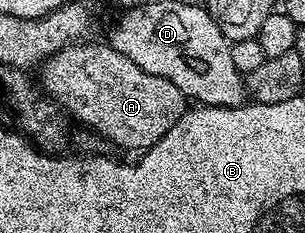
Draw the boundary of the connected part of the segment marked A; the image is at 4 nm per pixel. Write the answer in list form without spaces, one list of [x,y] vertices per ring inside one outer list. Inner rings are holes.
[[[91,42],[72,43],[52,59],[46,59],[37,71],[43,90],[68,116],[76,115],[85,126],[127,151],[142,153],[157,145],[189,110],[187,96],[173,81],[145,73],[141,65],[133,65],[129,57],[117,53],[106,42]]]

